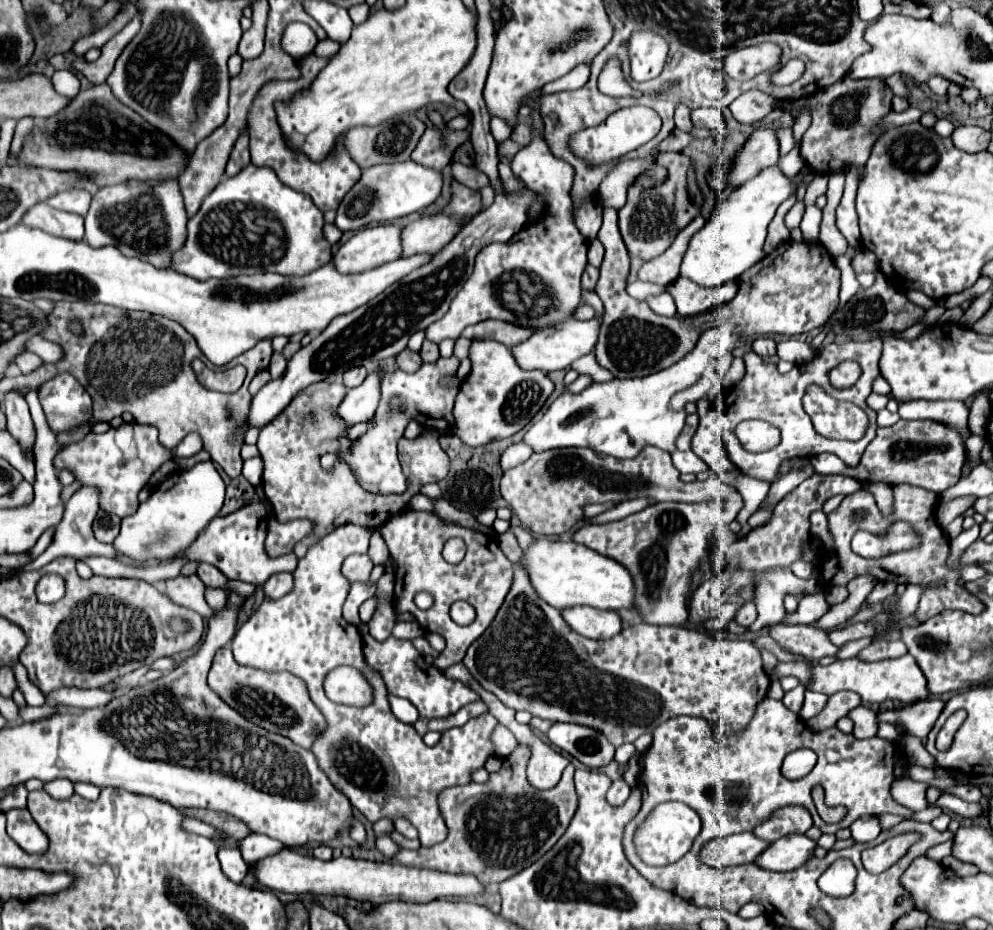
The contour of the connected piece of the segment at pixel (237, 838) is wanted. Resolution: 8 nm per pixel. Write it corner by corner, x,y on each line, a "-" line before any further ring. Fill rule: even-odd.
190,807
190,809
178,809
182,815
186,817
196,817
208,825
212,825
214,829
218,829
224,837
218,841
220,847
236,847
238,849
238,843
248,837
252,831
248,829
248,825
228,813
222,813
222,811
212,811
212,809
196,809
196,807

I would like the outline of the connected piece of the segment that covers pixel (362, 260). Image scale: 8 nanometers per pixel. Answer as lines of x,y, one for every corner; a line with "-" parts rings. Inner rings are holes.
376,225
358,231
340,245
332,257
332,265
340,273
362,273
380,267
400,257
400,231
398,225

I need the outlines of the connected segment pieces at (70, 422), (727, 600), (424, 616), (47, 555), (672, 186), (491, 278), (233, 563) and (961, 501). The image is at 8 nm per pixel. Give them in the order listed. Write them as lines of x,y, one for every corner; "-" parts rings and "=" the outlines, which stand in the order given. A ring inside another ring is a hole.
60,373
38,389
42,409
54,433
66,431
90,419
92,399
68,373
=
810,475
806,481
802,481
792,493
788,493
784,497
784,501
780,501
774,507
774,517
768,525
752,529
746,537
738,539
734,545
730,545
726,549
726,559
728,559
728,567
724,573
714,573
710,579
706,579
694,593
692,593
692,601
690,601
690,617
688,621
698,627
700,631
706,631
702,627
702,623
706,619
720,619
720,621
730,621
738,607
746,601
752,599
752,577
754,577
754,569
764,569
764,567
772,567
772,565
780,565
786,567
796,559
802,559
802,543
810,539
810,513
822,509
824,501
830,499
832,495
848,495
854,493
862,487
862,483
858,479
852,477
844,477
844,475
=
412,509
400,511
398,515
392,515
392,519
388,519
377,530
388,546
390,557
396,561
394,613
398,615
410,611
412,615
416,615
418,623
424,629
440,633
446,639
445,649
434,661
438,669
445,671
450,665
460,663
466,655
466,649
486,631
486,627
496,617
496,611
500,609
500,603
508,593
508,587
512,585
514,565
500,551
496,539
482,533
482,543
480,543
478,531
472,531
458,523
446,523
432,511
412,511
-
450,537
462,537
466,543
466,557
456,565
448,563
442,557
442,547
-
420,591
426,591
434,597
434,605
426,611
414,605
414,595
-
454,601
468,601
476,609
474,623
462,627
450,619
448,611
=
84,487
84,489
78,489
70,501
66,503
64,507
64,517
62,521
58,523
56,527
56,533
54,533
54,541
52,545
40,555
36,557
32,563
28,563
26,567
22,567
20,571
34,571
34,569
40,569
42,565
50,563
52,559
60,557
60,555
68,555
68,557
74,557
74,559
86,559
86,557
92,557
92,555
102,555
102,557
110,557
110,559
116,559
116,549
112,545
106,545
106,543
100,543
94,533
92,533
92,521
98,513
98,491
94,487
=
662,153
658,163
668,169
668,179
662,185
652,185
642,181
628,189
628,201
618,211
618,227
620,235
626,243
630,257
640,257
642,261
656,259
662,255
676,237
680,227
686,227
700,211
690,203
686,191
686,175
690,167
690,159
682,153
=
538,95
532,103
532,141
516,153
510,167
518,177
522,177
528,189
544,197
544,217
536,219
528,227
524,225
524,229
512,235
508,243
486,245
476,255
474,273
454,297
448,313
426,329
426,337
434,343
440,343
446,337
458,339
464,327
476,325
484,319
502,319
532,329
544,329
570,319
582,303
580,277
588,263
588,243
574,225
572,217
570,187
574,169
566,161
556,159
544,141
540,99
542,95
=
264,501
248,503
226,517
212,519
212,523
200,533
196,543
192,543
192,547
188,547
188,551
184,551
184,557
188,561
210,563
216,569
220,569
228,579
262,585
270,575
280,573
280,571
292,573
298,565
298,557
294,553
286,555
286,557
276,557
276,559
266,555
266,551
264,551
266,527
268,527
268,513
266,513
=
956,497
952,501
942,501
938,507
936,507
936,521
942,529
946,529
946,525
958,517
960,513
966,513
966,509
970,509
974,505
976,497

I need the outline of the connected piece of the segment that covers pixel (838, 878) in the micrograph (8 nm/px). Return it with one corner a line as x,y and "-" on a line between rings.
836,859
818,879
818,887
830,897
848,897
854,891
856,867
848,859

